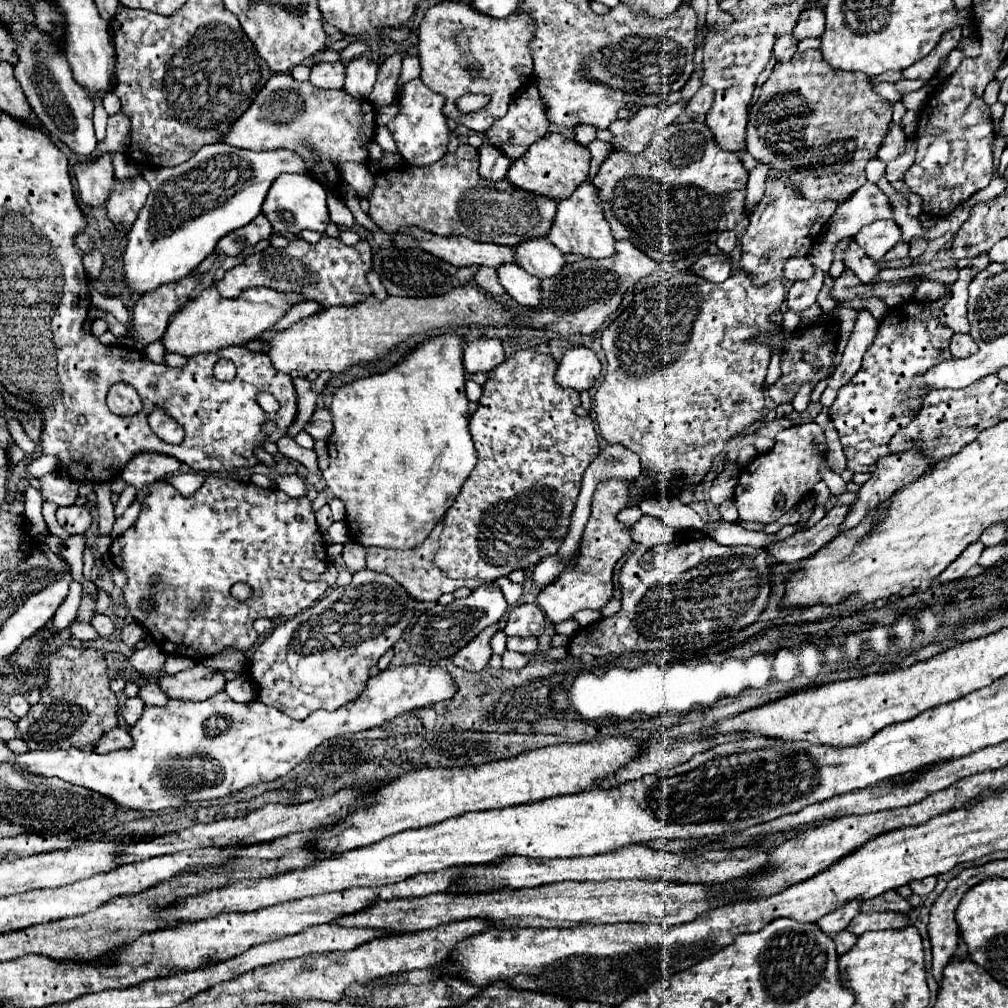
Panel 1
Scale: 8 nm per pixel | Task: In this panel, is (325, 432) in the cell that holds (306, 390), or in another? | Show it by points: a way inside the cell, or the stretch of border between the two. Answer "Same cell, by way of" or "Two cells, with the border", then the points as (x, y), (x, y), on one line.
Two cells, with the border (304, 429), (307, 426), (307, 423), (311, 421), (311, 417), (313, 416), (315, 409), (318, 408), (320, 404)

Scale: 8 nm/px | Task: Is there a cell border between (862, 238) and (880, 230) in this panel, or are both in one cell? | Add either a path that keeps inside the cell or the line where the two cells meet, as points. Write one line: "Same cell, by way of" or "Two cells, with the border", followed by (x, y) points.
Same cell, by way of (871, 233)

